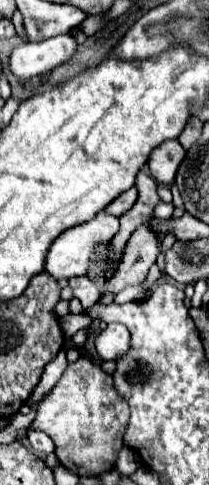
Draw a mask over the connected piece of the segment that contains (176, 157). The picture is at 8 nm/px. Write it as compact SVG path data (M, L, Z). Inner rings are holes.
M166 140L158 148L154 148L154 152L150 154L150 160L148 160L148 168L150 168L150 174L154 176L154 180L170 186L174 182L176 170L180 166L184 154L186 154L186 150L180 146L178 140Z

